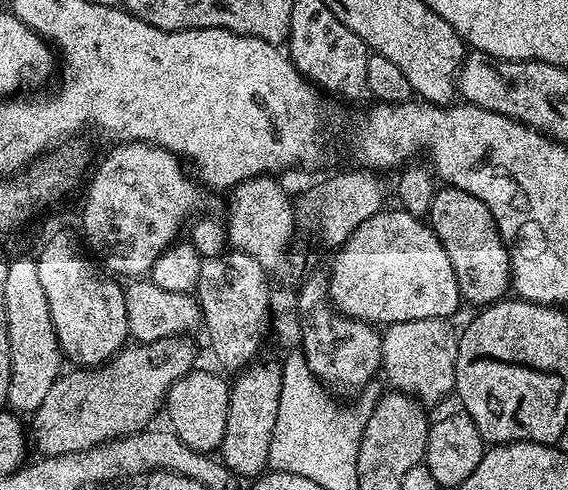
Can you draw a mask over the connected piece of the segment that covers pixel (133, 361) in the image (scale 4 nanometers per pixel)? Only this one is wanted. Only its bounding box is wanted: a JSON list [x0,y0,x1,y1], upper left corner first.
[29,337,196,457]

